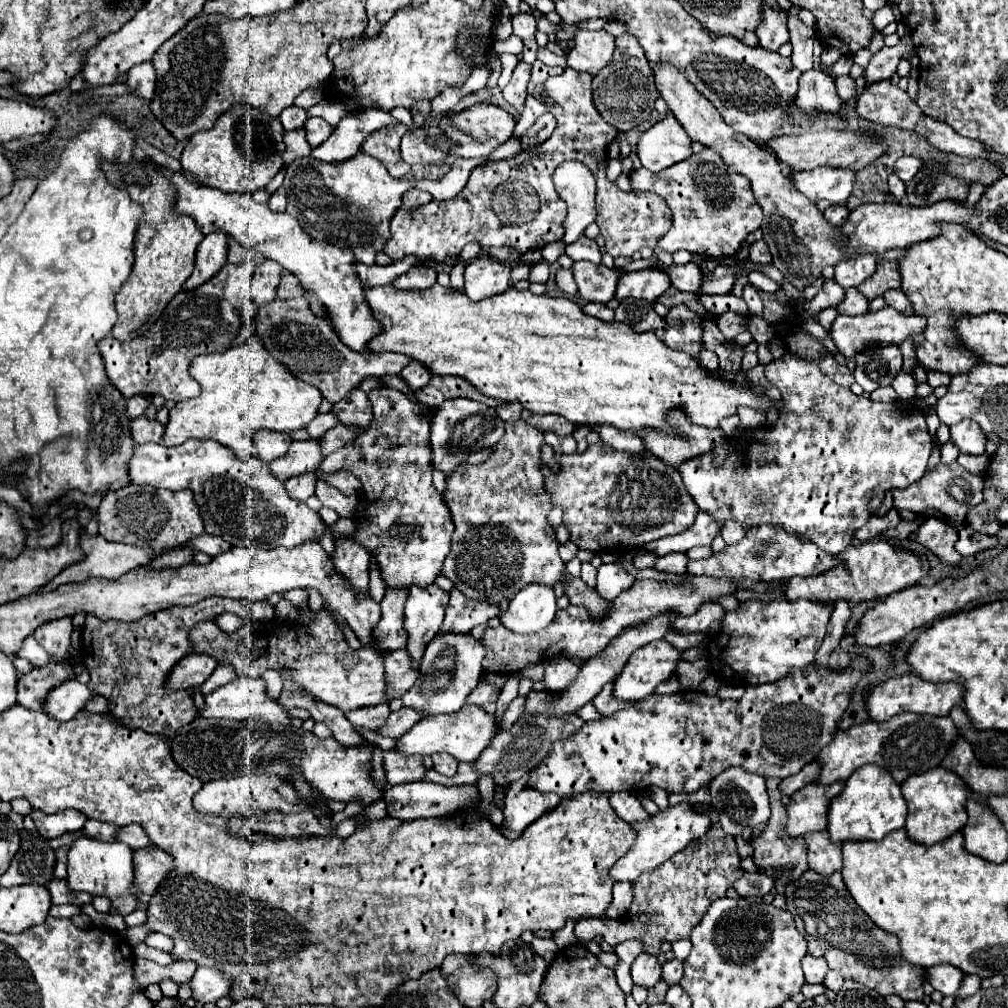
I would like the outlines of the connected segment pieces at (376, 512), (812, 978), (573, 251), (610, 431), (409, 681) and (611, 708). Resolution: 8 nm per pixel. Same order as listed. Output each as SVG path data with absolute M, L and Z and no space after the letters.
M390 387L374 389L368 393L374 409L374 419L366 429L366 435L342 451L330 453L322 461L322 471L350 471L362 483L362 497L356 511L358 529L350 535L360 543L374 559L380 569L380 577L386 587L392 589L410 589L412 585L428 587L438 577L442 569L442 559L450 551L450 535L454 525L450 523L450 511L442 503L442 495L432 485L432 463L430 463L430 421L432 417L422 411L418 403L408 399L406 393Z
M806 955L802 959L802 969L808 983L824 983L824 975L828 971L828 965L824 959L816 959L812 955Z
M580 237L576 243L566 245L566 255L570 255L574 261L592 261L592 263L600 263L600 253L596 247L594 239L588 237Z
M588 425L590 431L596 431L600 439L608 445L612 445L616 451L628 451L628 453L642 453L642 437L636 437L632 431L622 431L610 425Z
M406 649L390 651L384 659L386 665L386 701L400 699L408 687L414 685L418 671L410 671L410 659L406 655Z
M606 683L606 687L592 699L592 705L596 707L596 711L602 717L608 717L608 715L624 709L628 703L622 703L618 699L614 699L614 695L612 695L612 683Z

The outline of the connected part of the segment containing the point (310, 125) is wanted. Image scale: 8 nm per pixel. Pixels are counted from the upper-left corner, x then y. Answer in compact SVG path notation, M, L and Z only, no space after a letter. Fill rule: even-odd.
M308 117L304 123L304 131L306 131L306 141L310 143L310 147L318 147L330 137L332 127L320 117Z

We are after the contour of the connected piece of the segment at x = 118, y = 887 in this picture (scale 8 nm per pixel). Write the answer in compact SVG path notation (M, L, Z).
M76 837L70 851L68 851L68 877L66 883L72 891L86 891L90 895L108 897L112 907L116 907L118 915L128 915L136 911L138 899L130 893L130 885L134 879L134 863L132 863L132 849L126 843L118 841L96 841L90 837Z

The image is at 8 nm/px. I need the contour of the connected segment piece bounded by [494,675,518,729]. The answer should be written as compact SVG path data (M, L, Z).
M510 675L510 677L508 677L508 681L506 681L506 685L504 685L504 689L500 691L498 701L496 701L496 713L494 713L494 715L496 715L498 729L500 729L502 715L504 715L506 707L510 705L510 701L512 701L512 699L516 699L516 695L518 695L518 675Z

